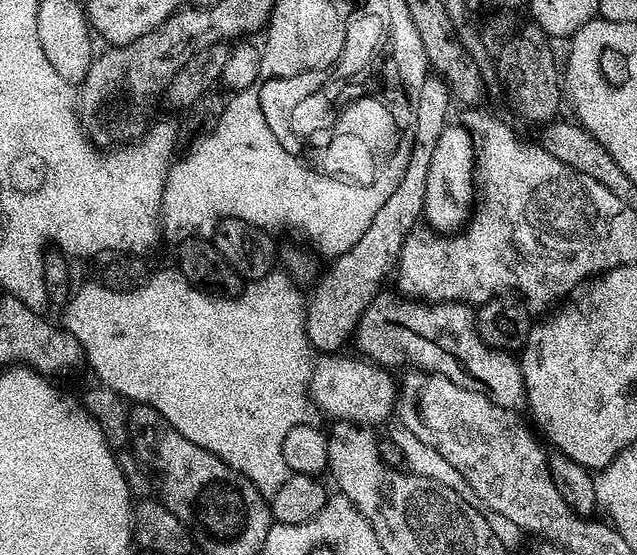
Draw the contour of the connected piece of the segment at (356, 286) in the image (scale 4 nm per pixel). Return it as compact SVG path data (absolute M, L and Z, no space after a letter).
M411 131L411 146L407 151L409 157L407 169L394 187L394 192L387 197L387 201L383 201L383 205L379 207L379 213L375 213L375 217L371 217L371 225L367 227L363 237L359 237L359 241L355 241L355 245L351 249L347 249L330 262L333 264L326 269L325 276L323 276L323 271L320 278L316 280L316 283L318 283L317 288L313 291L313 296L310 299L308 296L304 313L305 336L309 339L310 348L316 349L318 347L316 350L321 353L340 352L344 348L341 346L348 339L350 342L363 312L369 307L370 303L378 298L379 292L377 290L380 289L381 282L388 275L390 278L407 237L418 226L419 220L422 218L425 209L425 194L427 193L427 172L431 169L431 157L434 153L435 143L419 143L419 131Z

